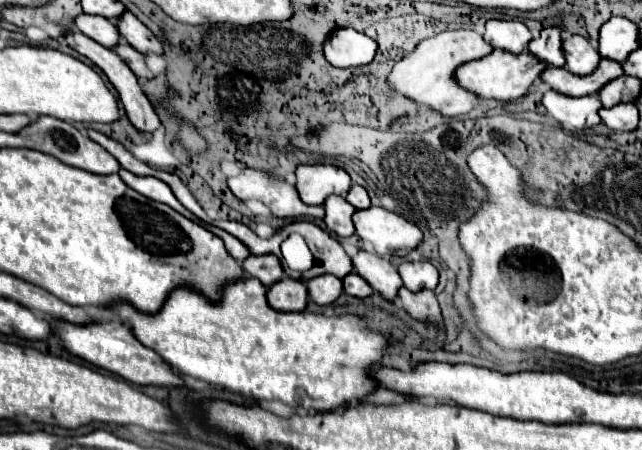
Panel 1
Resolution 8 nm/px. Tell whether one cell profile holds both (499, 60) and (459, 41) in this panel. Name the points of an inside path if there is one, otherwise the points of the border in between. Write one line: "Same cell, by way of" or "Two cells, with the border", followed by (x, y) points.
Two cells, with the border (477, 101), (474, 94), (469, 93), (469, 91), (455, 83), (454, 70), (464, 62), (482, 59), (494, 50)

